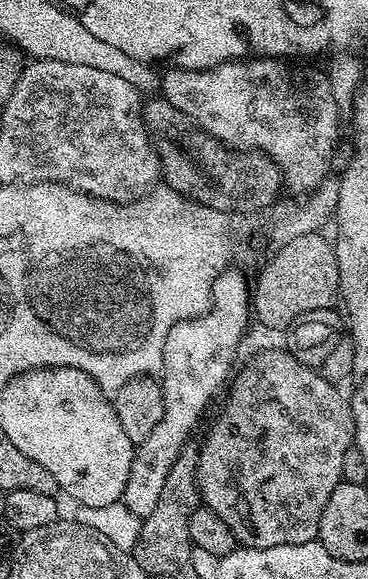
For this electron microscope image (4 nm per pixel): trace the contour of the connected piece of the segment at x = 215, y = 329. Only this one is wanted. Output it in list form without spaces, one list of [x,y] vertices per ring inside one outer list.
[[[233,270],[222,271],[213,282],[213,298],[204,315],[179,321],[171,325],[171,333],[167,333],[159,372],[163,393],[163,421],[159,421],[159,425],[147,433],[142,443],[134,446],[131,473],[120,497],[120,502],[140,520],[146,519],[155,509],[159,496],[163,494],[167,473],[171,473],[171,465],[175,465],[179,453],[192,440],[189,438],[201,414],[208,409],[213,394],[221,386],[221,390],[226,386],[234,370],[233,358],[241,347],[241,338],[249,327],[249,319],[251,323],[251,283],[245,280],[243,272]]]

